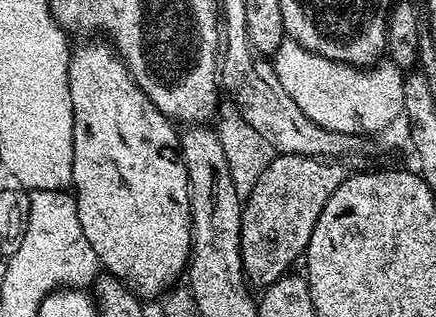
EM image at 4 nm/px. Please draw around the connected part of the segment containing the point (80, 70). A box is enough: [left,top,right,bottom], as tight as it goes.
[68,40,192,298]

